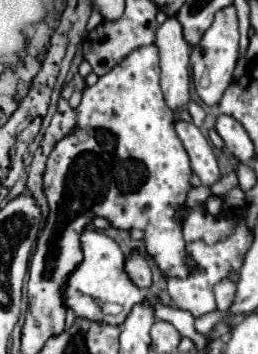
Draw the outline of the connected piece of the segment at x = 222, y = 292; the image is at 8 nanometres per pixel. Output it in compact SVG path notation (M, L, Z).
M223 279L221 283L215 285L215 299L217 299L217 309L219 311L229 311L233 299L235 299L235 283L229 279Z

